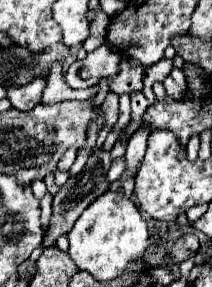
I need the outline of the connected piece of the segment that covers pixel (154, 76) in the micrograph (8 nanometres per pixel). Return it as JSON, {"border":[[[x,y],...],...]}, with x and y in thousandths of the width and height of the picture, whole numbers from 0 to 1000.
{"border":[[[764,202],[755,216],[736,216],[726,230],[689,237],[675,261],[679,334],[708,362],[736,362],[736,334],[717,314],[726,286],[769,286],[821,237],[811,202]]]}

